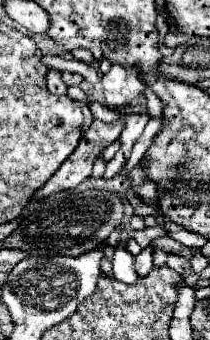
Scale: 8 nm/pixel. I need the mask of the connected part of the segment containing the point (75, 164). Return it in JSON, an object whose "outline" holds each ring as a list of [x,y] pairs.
{"outline":[[[94,120],[92,126],[84,132],[78,148],[66,158],[66,162],[52,174],[52,178],[36,190],[36,198],[52,196],[58,192],[64,192],[68,188],[76,188],[82,180],[86,180],[92,172],[94,160],[100,156],[100,152],[114,140],[118,140],[122,132],[122,124],[104,124],[100,120]]]}

